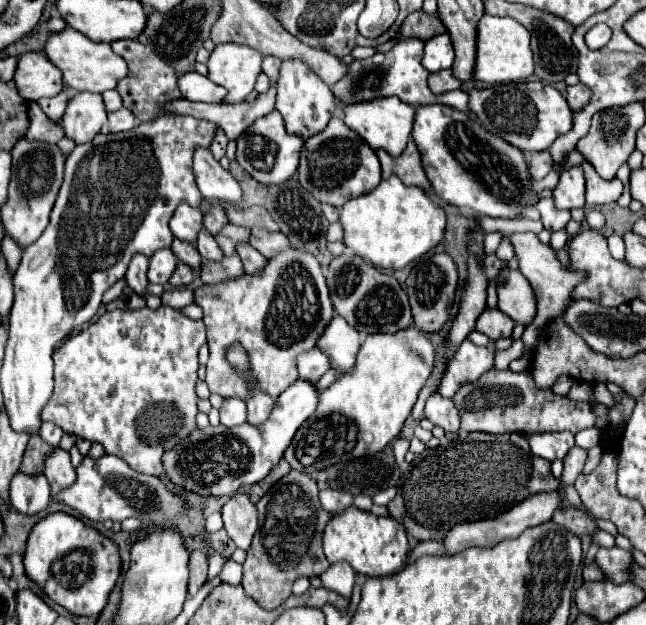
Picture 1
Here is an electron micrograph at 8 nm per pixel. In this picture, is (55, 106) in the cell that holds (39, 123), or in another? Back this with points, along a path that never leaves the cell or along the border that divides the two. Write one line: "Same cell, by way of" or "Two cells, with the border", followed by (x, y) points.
Two cells, with the border (36, 101), (41, 110), (53, 122), (60, 123)

